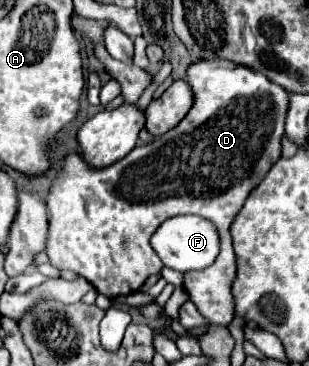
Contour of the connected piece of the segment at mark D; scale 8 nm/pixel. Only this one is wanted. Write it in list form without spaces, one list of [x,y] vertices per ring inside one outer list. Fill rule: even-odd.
[[[198,60],[188,68],[186,82],[194,90],[194,106],[186,118],[170,132],[158,136],[148,146],[136,146],[120,162],[106,166],[104,170],[92,170],[84,158],[70,154],[64,160],[64,168],[54,182],[48,196],[48,246],[46,254],[50,262],[60,270],[70,270],[86,278],[100,294],[114,300],[140,290],[148,276],[160,274],[162,260],[150,246],[154,230],[168,218],[180,214],[196,214],[214,222],[220,234],[220,254],[216,262],[200,272],[184,274],[184,288],[198,312],[210,324],[228,326],[234,318],[232,280],[236,276],[236,254],[232,248],[230,226],[236,214],[242,210],[248,194],[256,188],[272,164],[280,158],[280,140],[284,136],[284,118],[288,112],[288,92],[264,78],[264,74],[234,64],[230,60]]]

